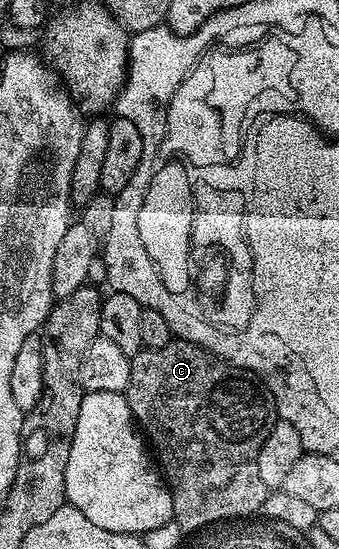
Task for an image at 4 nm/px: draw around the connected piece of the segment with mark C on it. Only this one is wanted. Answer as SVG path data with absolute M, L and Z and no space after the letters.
M174 339L170 343L166 343L166 347L161 349L143 348L131 357L130 383L126 390L126 396L132 412L132 420L136 422L142 430L143 436L150 442L151 448L154 450L155 460L162 470L162 476L172 496L172 520L196 526L200 525L200 522L208 521L208 518L228 517L228 514L242 516L243 513L246 513L248 516L253 516L259 512L260 508L263 508L264 500L267 499L270 490L258 476L258 451L262 451L262 443L266 443L266 435L270 435L272 426L276 424L278 418L276 415L276 398L261 378L254 373L249 373L247 369L240 369L220 357L215 357L213 353L198 347L194 343Z

